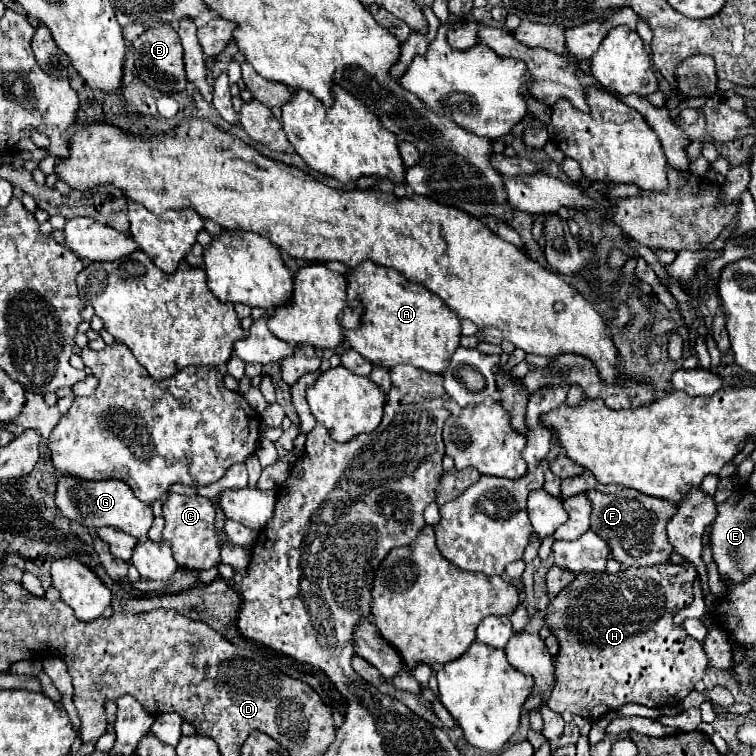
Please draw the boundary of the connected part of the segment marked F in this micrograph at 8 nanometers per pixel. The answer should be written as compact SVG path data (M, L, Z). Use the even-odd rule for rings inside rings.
M622 488L614 494L594 490L588 492L588 498L592 502L590 530L610 546L610 558L624 566L656 566L670 558L674 548L666 540L666 524L676 514L678 504L642 496L642 492L634 492L632 488Z

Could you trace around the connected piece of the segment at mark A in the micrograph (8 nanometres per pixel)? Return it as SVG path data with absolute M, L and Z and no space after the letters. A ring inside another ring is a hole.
M362 262L348 276L348 296L362 298L364 318L356 330L346 330L352 348L374 366L394 368L396 364L412 364L432 374L444 374L454 350L460 346L458 316L422 284L406 280L394 268Z

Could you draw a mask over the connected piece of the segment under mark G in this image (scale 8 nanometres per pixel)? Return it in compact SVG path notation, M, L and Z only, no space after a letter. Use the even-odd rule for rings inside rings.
M60 476L58 478L58 492L56 492L56 504L62 510L64 516L70 520L80 522L88 528L100 528L100 526L112 526L122 532L128 532L136 536L138 540L146 538L146 532L150 530L150 524L154 520L150 504L140 502L132 492L130 486L122 484L120 480L104 480L104 482L84 482L74 480L72 476Z

